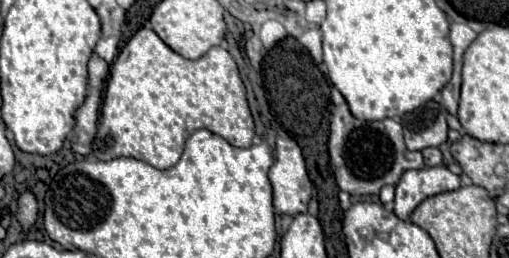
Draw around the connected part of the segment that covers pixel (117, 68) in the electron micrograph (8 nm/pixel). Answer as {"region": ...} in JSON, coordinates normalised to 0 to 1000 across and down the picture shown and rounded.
{"region":[[[273,112],[238,190],[234,221],[218,244],[214,314],[208,322],[198,407],[198,469],[183,547],[183,601],[194,624],[261,609],[281,632],[293,632],[305,655],[332,655],[352,624],[360,562],[383,500],[411,500],[458,570],[493,562],[501,523],[501,477],[485,407],[481,329],[473,314],[466,244],[434,182],[418,182],[407,213],[399,213],[387,236],[363,229],[336,198],[301,112]]]}

